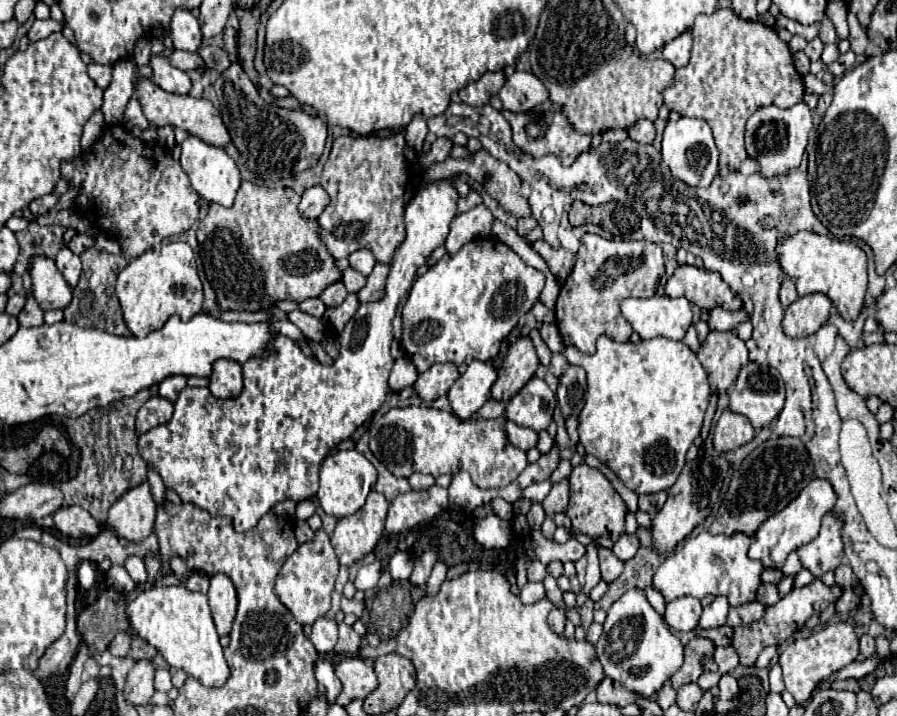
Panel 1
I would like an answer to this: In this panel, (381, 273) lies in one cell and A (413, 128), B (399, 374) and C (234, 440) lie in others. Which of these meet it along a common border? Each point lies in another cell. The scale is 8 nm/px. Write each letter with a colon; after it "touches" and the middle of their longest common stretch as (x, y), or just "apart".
A: apart
B: apart
C: touches (384, 288)

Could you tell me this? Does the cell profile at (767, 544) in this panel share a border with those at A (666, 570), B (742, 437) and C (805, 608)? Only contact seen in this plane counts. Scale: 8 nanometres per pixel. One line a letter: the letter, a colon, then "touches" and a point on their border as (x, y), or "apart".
A: touches (754, 558)
B: apart
C: apart

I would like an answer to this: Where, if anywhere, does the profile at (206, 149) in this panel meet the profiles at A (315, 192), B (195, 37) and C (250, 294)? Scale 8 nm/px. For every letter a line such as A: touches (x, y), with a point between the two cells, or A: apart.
A: apart
B: apart
C: touches (233, 201)

